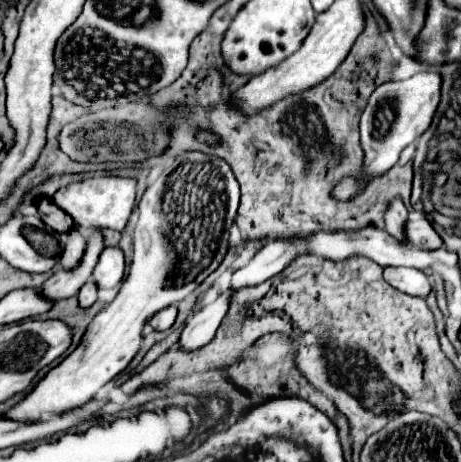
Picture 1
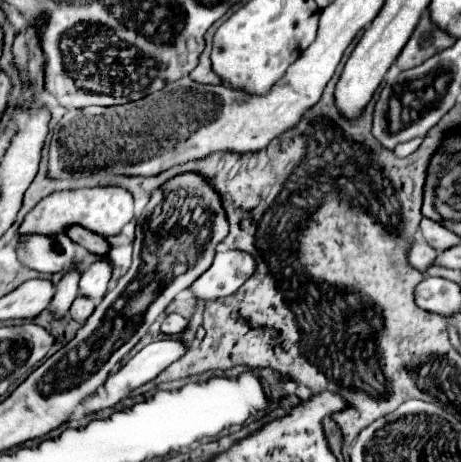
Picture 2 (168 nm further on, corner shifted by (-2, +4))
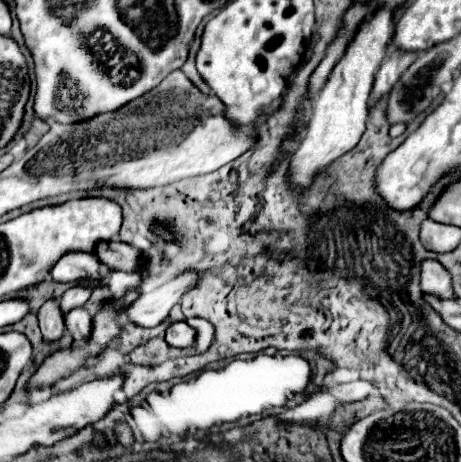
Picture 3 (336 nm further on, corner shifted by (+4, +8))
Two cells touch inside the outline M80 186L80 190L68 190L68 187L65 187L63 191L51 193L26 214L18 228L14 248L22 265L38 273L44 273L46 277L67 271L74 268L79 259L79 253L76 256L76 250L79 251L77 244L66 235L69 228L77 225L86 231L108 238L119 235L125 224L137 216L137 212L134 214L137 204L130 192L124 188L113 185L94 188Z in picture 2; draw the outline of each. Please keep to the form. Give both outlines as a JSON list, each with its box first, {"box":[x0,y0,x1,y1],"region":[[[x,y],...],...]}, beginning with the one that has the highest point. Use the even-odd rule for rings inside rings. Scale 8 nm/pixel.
[{"box":[18,185,137,238],"region":[[[113,185],[94,188],[80,186],[80,190],[68,190],[68,187],[65,187],[63,191],[55,191],[43,198],[24,217],[24,221],[18,228],[18,237],[26,235],[49,237],[66,235],[69,228],[77,225],[85,228],[86,231],[108,238],[109,236],[119,235],[125,224],[137,216],[137,212],[134,214],[134,207],[136,208],[137,204],[130,192],[124,188]]]},{"box":[14,235,79,277],"region":[[[67,235],[18,237],[14,250],[22,265],[46,277],[74,268],[79,259],[79,248]]]}]

